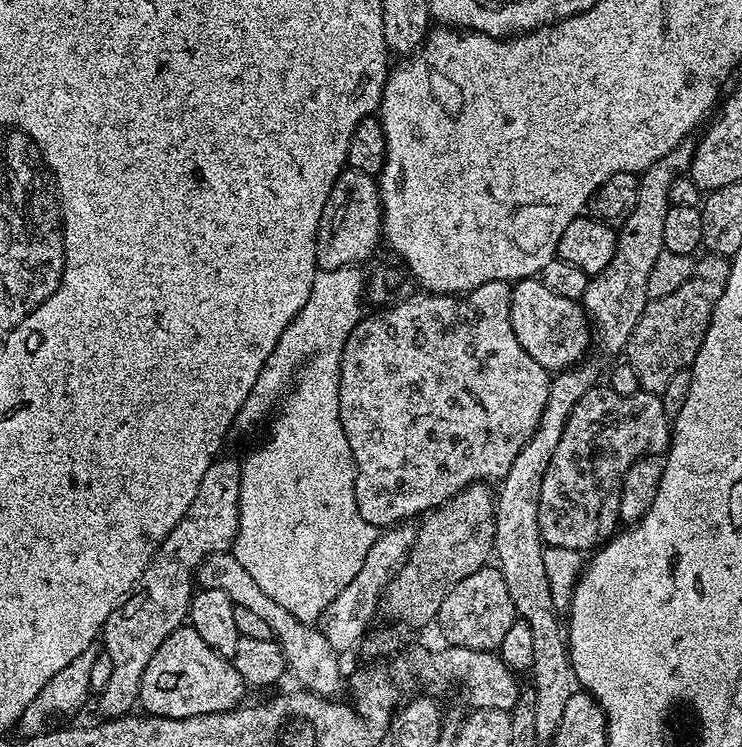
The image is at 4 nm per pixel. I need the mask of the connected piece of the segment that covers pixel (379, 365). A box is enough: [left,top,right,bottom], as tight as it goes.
[338,281,550,526]

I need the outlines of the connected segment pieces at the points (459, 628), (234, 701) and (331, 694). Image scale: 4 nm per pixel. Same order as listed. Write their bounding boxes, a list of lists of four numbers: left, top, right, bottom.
[[438,566,518,650],[138,626,245,718],[195,551,346,699]]

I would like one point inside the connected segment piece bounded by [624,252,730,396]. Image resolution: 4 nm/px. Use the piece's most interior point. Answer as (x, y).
(666, 340)

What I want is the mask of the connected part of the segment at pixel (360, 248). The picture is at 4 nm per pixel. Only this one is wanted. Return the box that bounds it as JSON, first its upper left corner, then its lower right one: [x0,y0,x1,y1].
[316,168,384,270]

